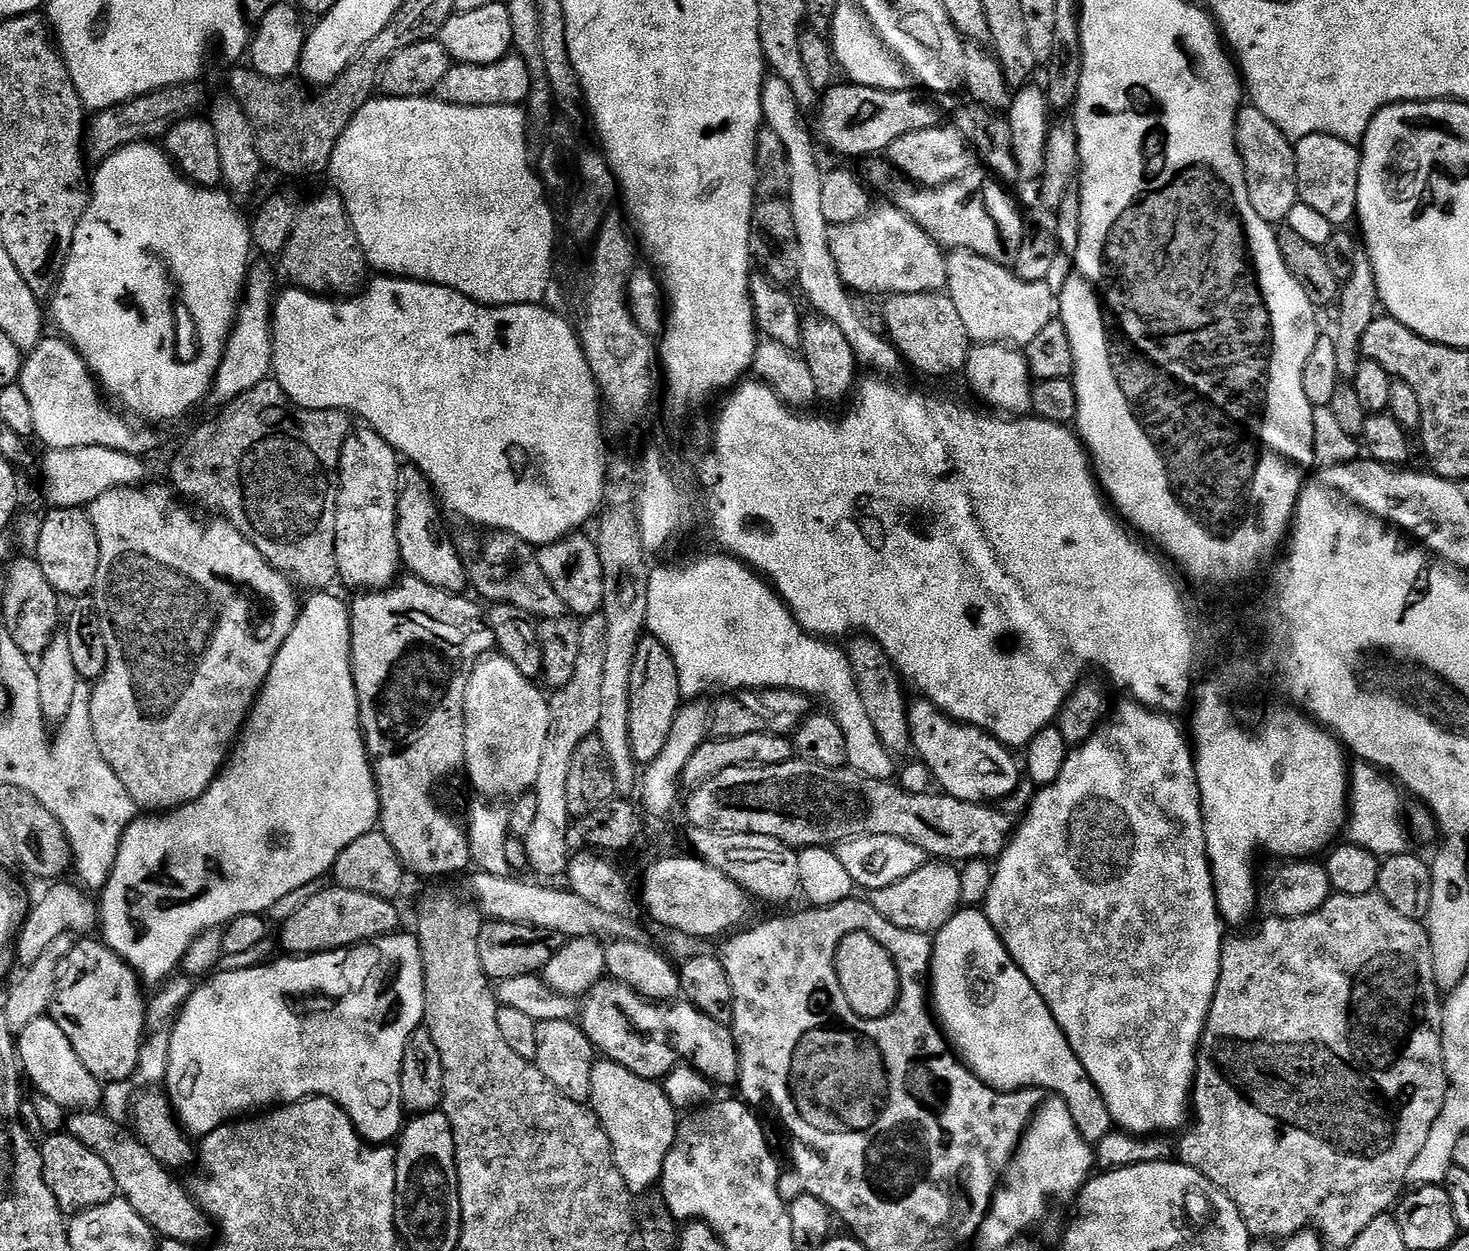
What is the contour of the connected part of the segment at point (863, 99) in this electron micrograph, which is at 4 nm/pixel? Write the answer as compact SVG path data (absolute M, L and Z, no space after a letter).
M843 83L829 87L819 97L815 109L816 130L814 128L819 143L824 143L840 156L875 157L902 138L902 134L941 127L946 120L944 112L952 112L956 108L955 95L947 92L930 92L918 87L886 90Z

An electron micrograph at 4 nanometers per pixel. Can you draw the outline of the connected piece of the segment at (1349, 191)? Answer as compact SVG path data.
M1310 134L1295 141L1299 203L1318 210L1334 226L1348 226L1356 215L1356 175L1360 172L1357 145L1326 134Z

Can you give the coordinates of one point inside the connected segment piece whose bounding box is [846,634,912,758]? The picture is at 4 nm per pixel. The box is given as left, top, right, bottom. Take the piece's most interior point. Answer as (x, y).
(880, 686)

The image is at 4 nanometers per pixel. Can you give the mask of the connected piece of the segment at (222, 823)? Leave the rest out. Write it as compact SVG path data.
M316 590L309 595L312 596L309 600L303 601L294 630L290 638L286 638L282 650L278 650L278 658L274 658L274 666L270 666L270 674L264 683L264 689L256 697L256 702L252 705L252 710L244 721L244 727L230 753L230 759L221 768L216 781L194 802L163 814L141 815L125 830L109 880L98 896L98 924L101 929L104 927L103 943L118 953L136 971L136 975L145 985L164 984L181 967L188 947L204 933L223 929L224 925L239 916L246 914L259 916L267 913L276 902L292 894L294 890L329 875L336 864L338 854L342 854L342 850L346 850L350 842L355 842L357 838L362 838L362 834L377 827L380 818L380 799L376 779L372 773L372 762L368 758L368 748L364 744L364 732L360 729L358 694L352 673L350 634L352 614L349 605L343 604L338 597L331 596L332 594L328 590Z

